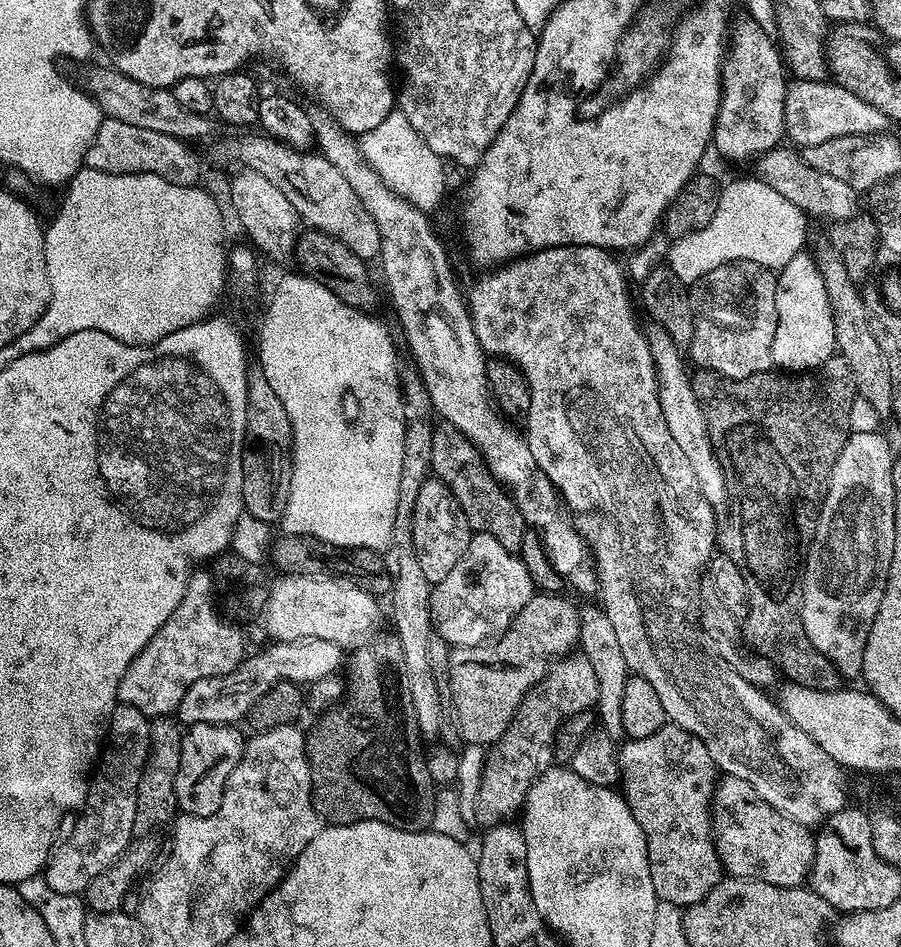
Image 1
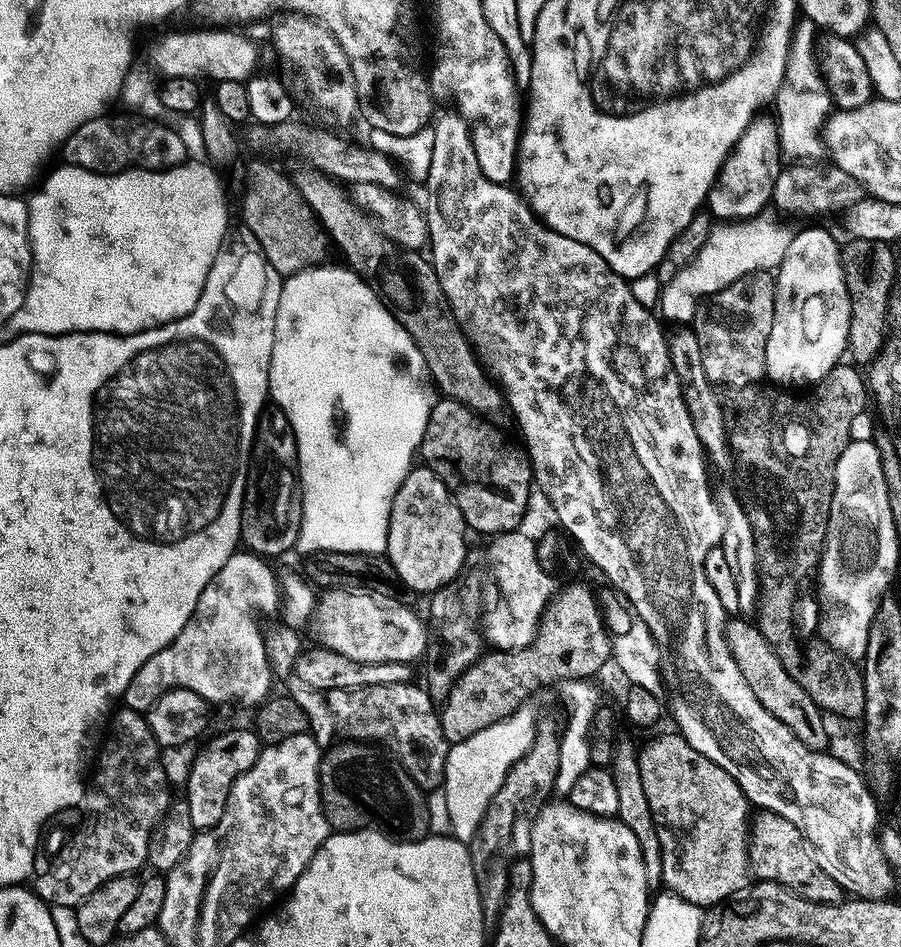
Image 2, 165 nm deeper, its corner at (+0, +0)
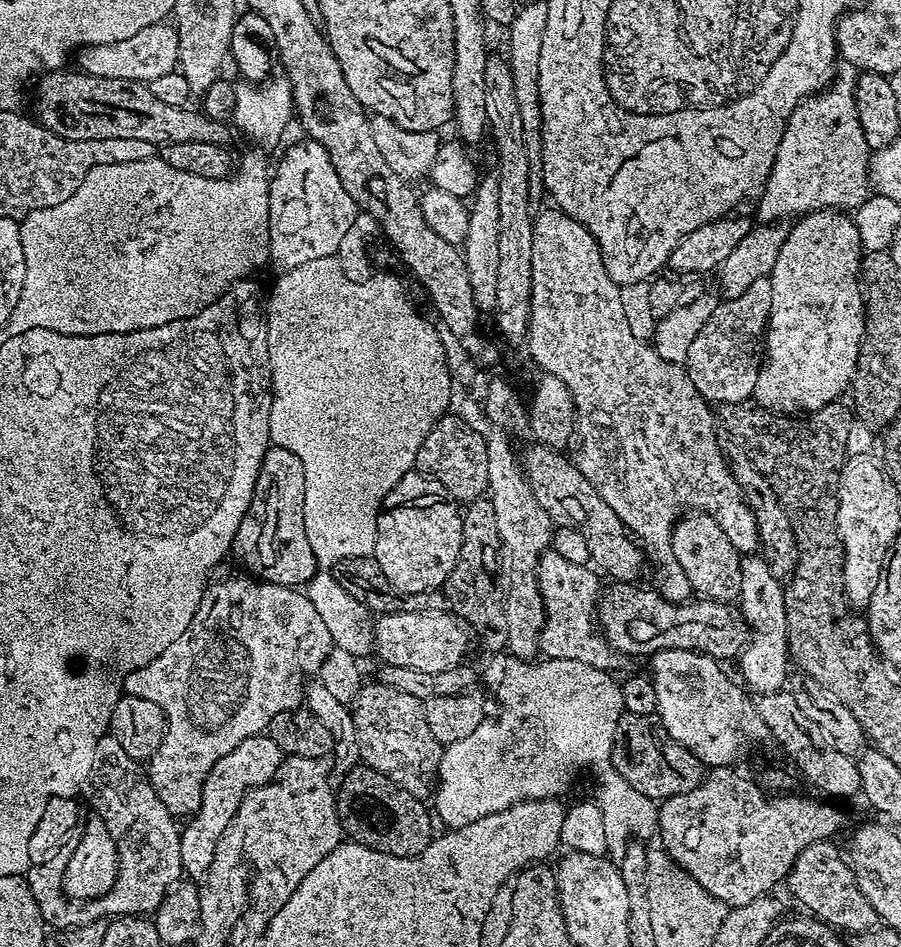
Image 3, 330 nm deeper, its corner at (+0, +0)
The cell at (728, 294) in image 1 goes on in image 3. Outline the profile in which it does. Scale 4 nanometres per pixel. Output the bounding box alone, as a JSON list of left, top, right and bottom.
[682,277,771,406]

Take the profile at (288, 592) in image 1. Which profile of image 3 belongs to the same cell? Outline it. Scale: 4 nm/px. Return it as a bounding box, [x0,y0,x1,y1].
[374,611,469,674]

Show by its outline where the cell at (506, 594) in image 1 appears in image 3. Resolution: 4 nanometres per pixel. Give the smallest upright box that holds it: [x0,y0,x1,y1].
[536,550,626,673]

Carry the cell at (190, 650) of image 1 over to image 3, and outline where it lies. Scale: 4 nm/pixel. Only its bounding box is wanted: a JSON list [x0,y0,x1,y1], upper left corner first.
[124,574,334,818]

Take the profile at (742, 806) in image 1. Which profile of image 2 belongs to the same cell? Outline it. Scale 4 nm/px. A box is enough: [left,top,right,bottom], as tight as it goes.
[748,810,846,904]

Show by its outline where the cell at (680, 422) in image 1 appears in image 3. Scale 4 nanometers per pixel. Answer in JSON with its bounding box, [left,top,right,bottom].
[738,554,790,694]

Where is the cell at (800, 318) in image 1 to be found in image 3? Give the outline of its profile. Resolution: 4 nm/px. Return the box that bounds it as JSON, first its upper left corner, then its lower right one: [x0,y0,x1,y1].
[752,210,864,414]

